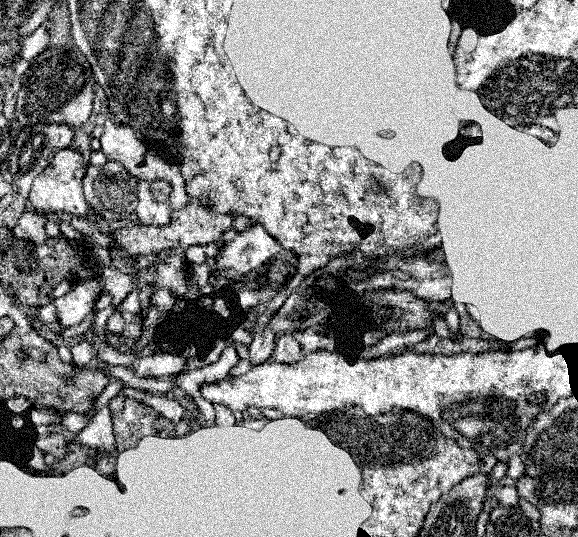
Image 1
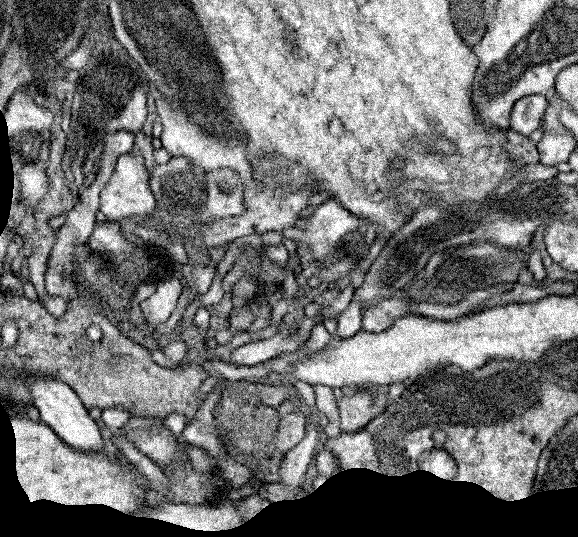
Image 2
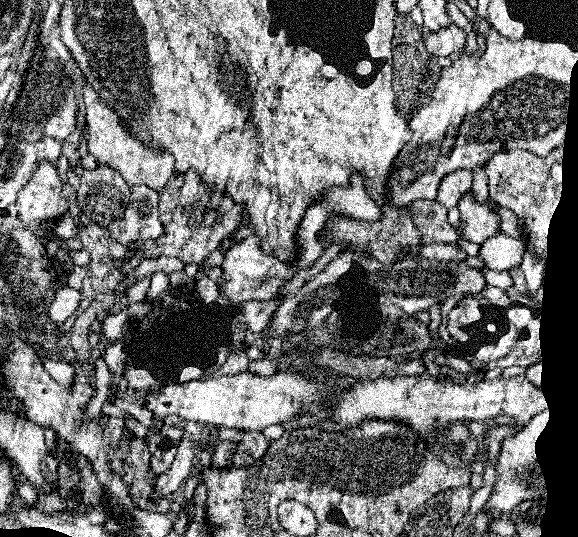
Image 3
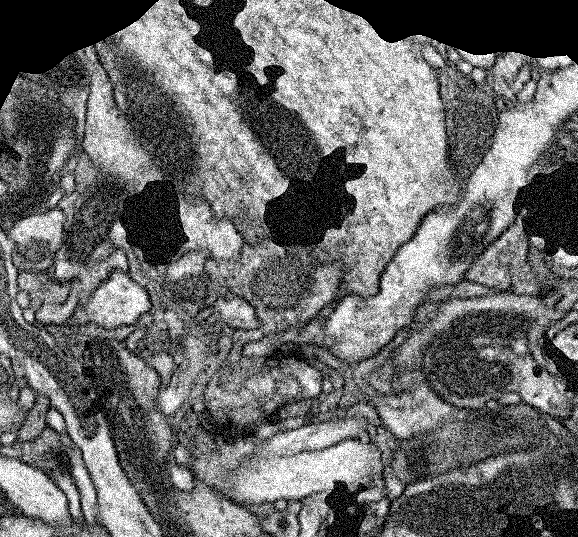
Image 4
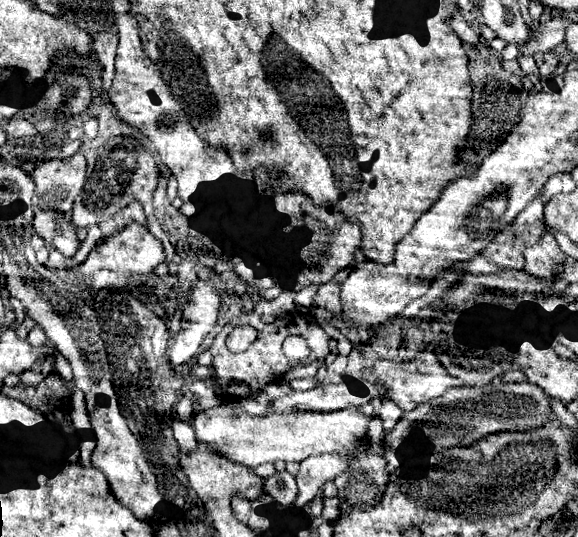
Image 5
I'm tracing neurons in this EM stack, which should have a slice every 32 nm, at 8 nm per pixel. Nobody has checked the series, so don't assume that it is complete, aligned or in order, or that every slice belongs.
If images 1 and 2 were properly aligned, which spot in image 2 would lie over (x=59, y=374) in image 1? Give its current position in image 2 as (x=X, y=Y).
(x=153, y=376)

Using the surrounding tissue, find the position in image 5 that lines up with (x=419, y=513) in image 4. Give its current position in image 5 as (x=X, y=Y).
(x=416, y=485)

